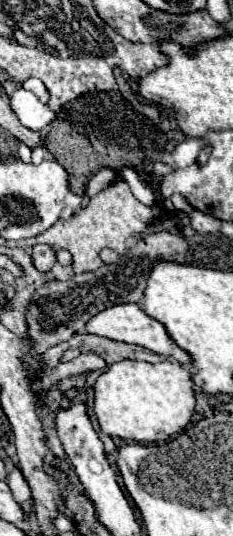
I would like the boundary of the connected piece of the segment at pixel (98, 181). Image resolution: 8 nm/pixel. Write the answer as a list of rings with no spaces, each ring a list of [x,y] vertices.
[[[109,167],[99,169],[99,171],[89,179],[89,183],[87,183],[87,191],[85,191],[85,199],[83,199],[81,207],[85,207],[85,205],[87,205],[89,197],[93,197],[95,193],[99,193],[103,187],[107,187],[109,183],[113,183],[115,179],[117,179],[117,173],[115,173],[113,169],[109,169]]]

